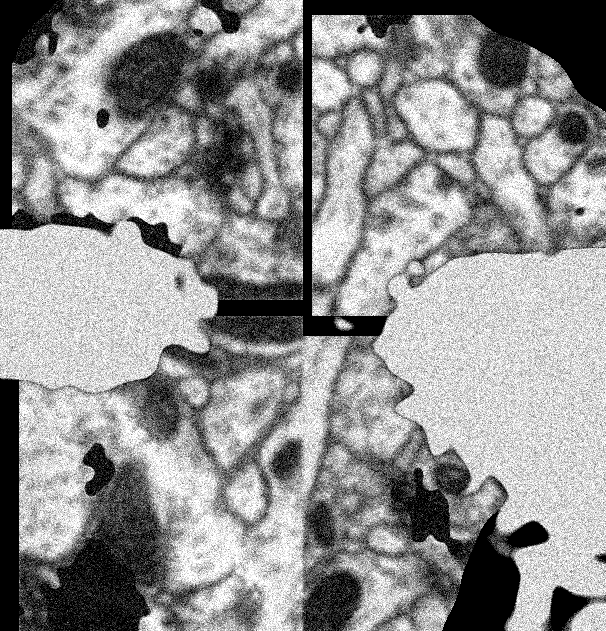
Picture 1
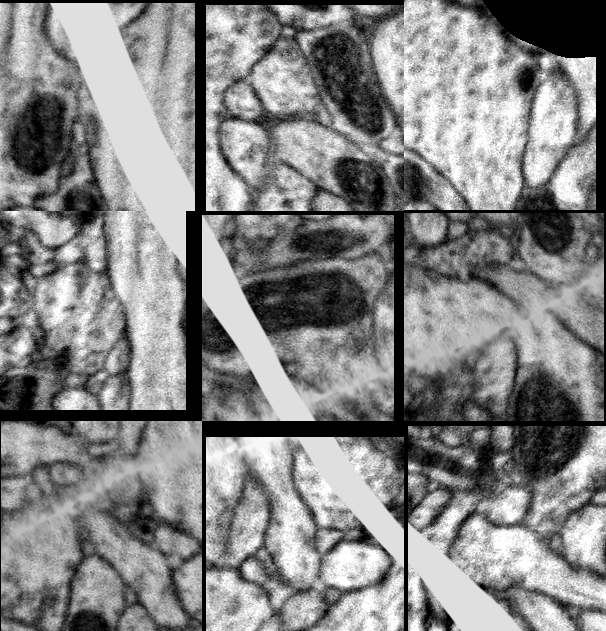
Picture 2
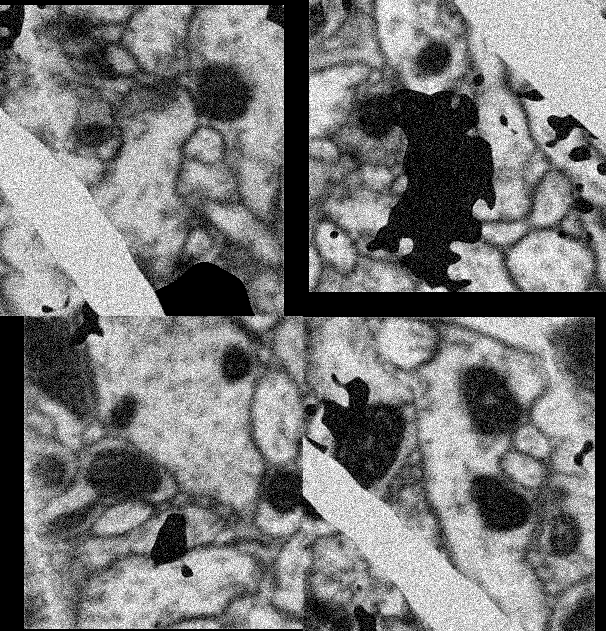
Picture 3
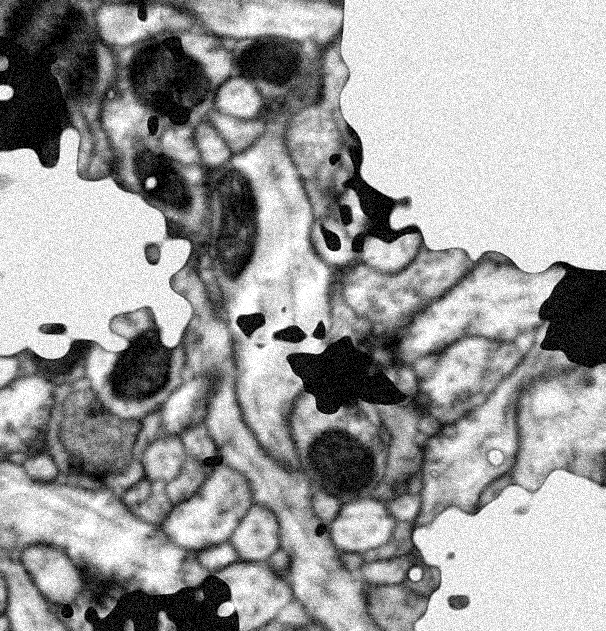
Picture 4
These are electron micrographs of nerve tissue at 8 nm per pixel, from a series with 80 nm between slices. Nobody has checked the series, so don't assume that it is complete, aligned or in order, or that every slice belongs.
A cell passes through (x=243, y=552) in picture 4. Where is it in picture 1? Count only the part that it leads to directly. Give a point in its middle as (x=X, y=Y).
(x=388, y=167)

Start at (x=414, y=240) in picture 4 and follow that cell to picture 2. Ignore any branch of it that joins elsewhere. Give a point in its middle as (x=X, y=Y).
(x=427, y=225)

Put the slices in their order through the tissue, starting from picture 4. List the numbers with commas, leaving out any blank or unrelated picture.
4, 3, 1, 2

